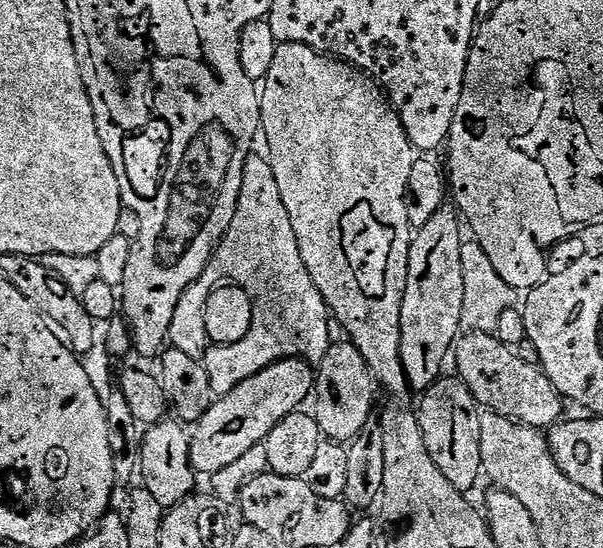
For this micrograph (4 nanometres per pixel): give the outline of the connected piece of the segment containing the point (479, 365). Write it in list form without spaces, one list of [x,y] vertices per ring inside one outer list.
[[[464,334],[453,344],[450,360],[456,363],[456,372],[460,375],[462,383],[468,387],[468,392],[484,408],[489,408],[492,412],[497,412],[497,417],[505,421],[511,421],[532,428],[547,430],[561,419],[560,404],[561,397],[558,395],[548,377],[544,375],[539,367],[527,364],[520,356],[515,356],[506,345],[500,340],[495,340],[488,334]]]

